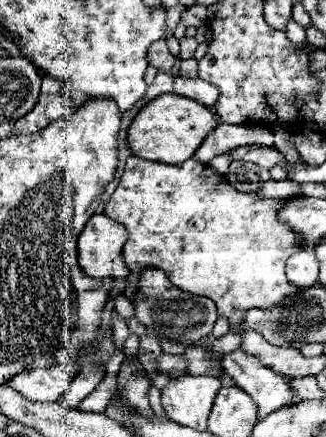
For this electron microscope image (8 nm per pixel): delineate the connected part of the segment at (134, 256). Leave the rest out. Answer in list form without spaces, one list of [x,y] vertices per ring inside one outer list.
[[[130,156],[126,160],[126,168],[124,168],[124,174],[120,178],[120,184],[104,208],[104,214],[108,218],[120,222],[128,230],[128,240],[124,244],[124,262],[130,270],[140,270],[146,266],[164,270],[166,276],[170,280],[174,280],[174,284],[178,284],[182,290],[186,290],[190,294],[212,298],[218,306],[218,314],[226,316],[232,326],[238,326],[242,322],[242,316],[246,310],[250,310],[250,308],[272,308],[272,306],[280,304],[286,296],[292,296],[298,292],[298,288],[294,284],[290,284],[286,274],[284,274],[286,258],[290,258],[290,254],[294,254],[294,250],[298,250],[298,248],[294,246],[294,234],[290,234],[290,230],[286,230],[286,226],[278,226],[276,212],[282,206],[284,206],[284,202],[280,202],[280,200],[258,200],[256,194],[242,194],[242,192],[234,190],[234,186],[230,186],[222,174],[214,172],[210,166],[202,166],[200,162],[194,162],[194,158],[190,158],[178,166],[166,166],[162,162],[142,160],[138,156]]]

